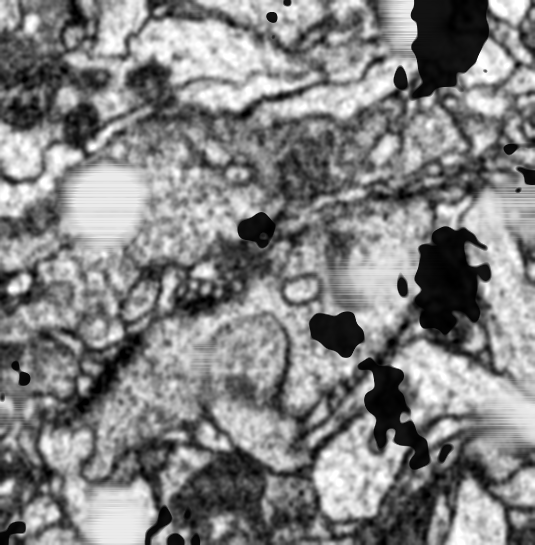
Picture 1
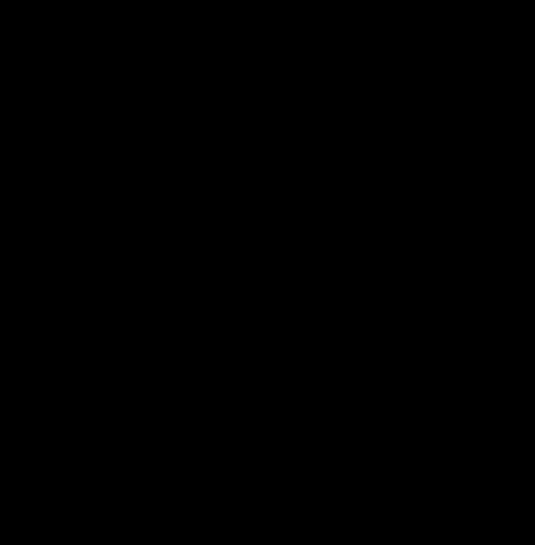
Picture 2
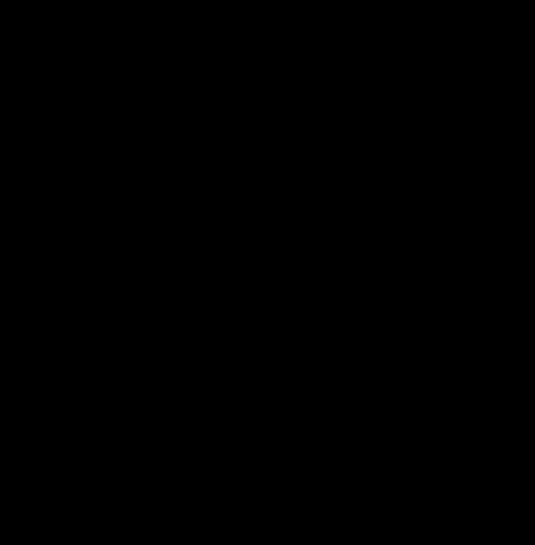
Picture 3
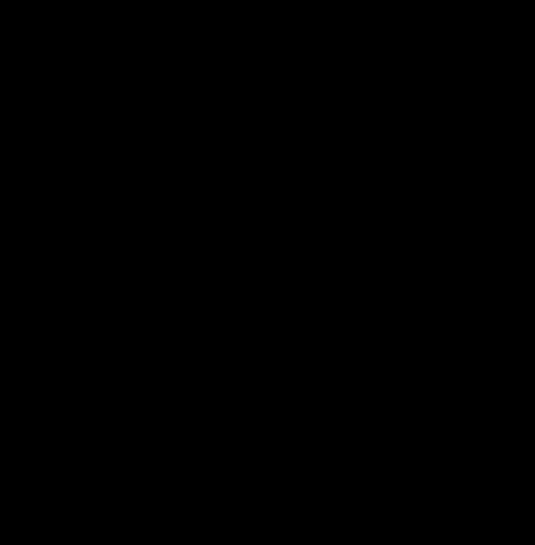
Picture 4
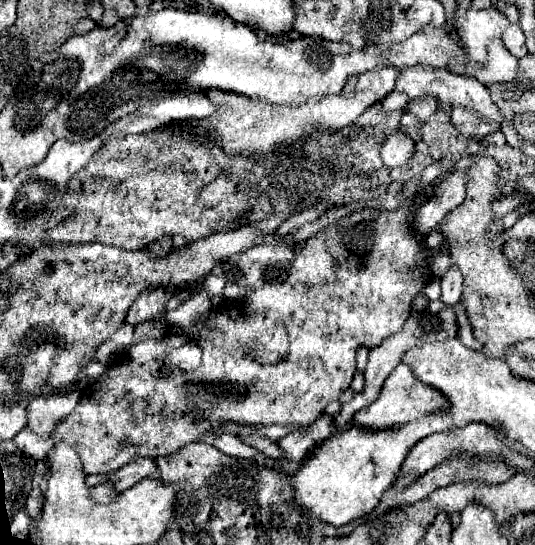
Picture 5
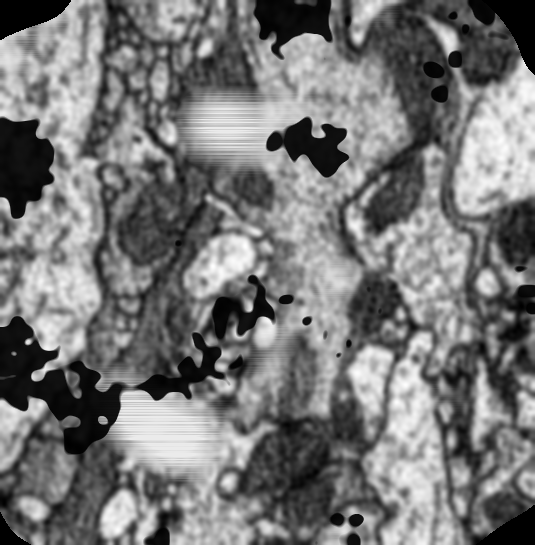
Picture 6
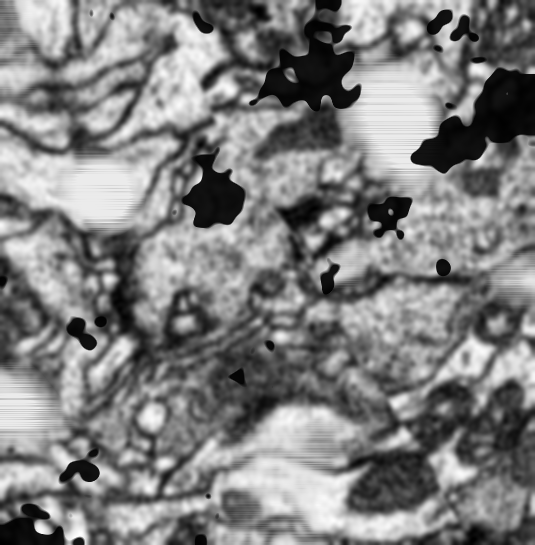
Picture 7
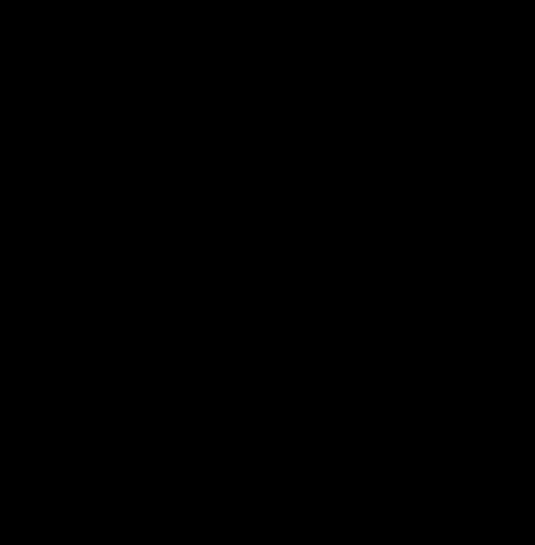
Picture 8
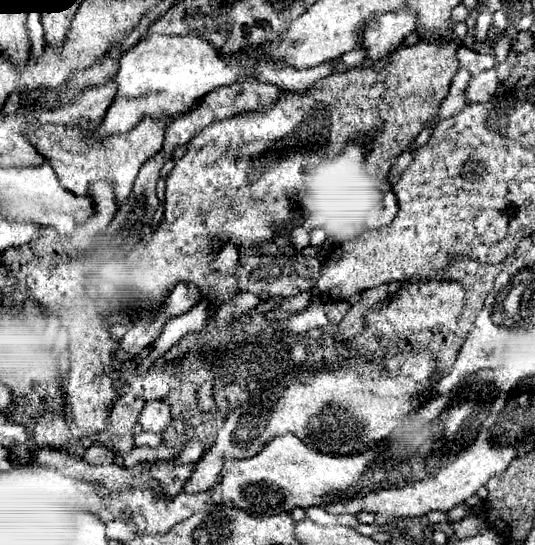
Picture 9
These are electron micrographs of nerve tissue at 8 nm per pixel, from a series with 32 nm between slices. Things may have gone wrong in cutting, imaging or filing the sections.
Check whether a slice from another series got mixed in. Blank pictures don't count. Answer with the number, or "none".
6

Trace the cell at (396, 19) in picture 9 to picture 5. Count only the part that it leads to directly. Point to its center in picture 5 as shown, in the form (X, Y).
(103, 493)

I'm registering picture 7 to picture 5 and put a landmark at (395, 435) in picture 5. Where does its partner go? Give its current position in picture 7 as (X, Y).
(138, 132)

